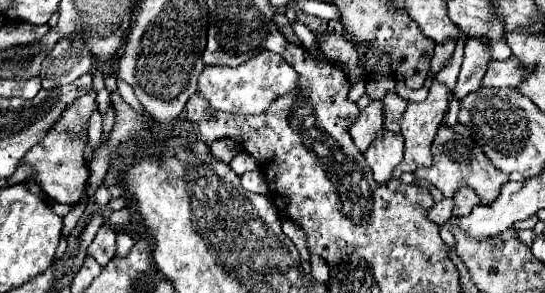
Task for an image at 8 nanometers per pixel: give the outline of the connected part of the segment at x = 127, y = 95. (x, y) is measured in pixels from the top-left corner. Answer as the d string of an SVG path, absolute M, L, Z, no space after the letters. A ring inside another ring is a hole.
M117 82L117 90L119 90L119 94L121 94L121 98L133 108L133 110L137 110L137 112L143 112L143 106L139 104L139 100L135 98L135 94L133 94L133 88L131 86L127 86L125 82Z

